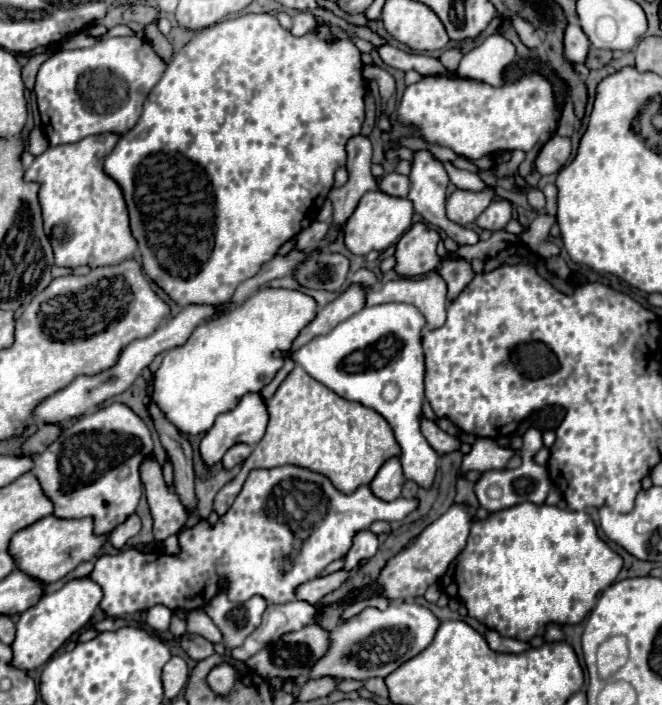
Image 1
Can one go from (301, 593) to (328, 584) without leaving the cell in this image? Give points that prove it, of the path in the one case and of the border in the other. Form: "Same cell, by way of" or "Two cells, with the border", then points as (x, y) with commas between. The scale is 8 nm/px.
Same cell, by way of (314, 585)

